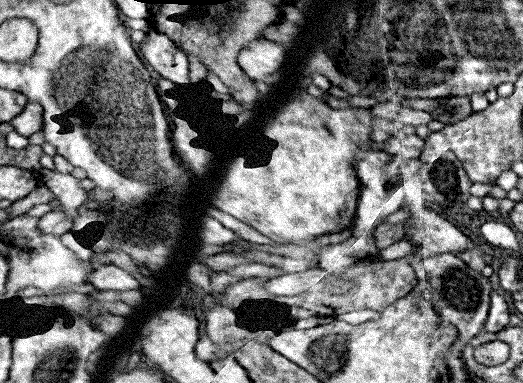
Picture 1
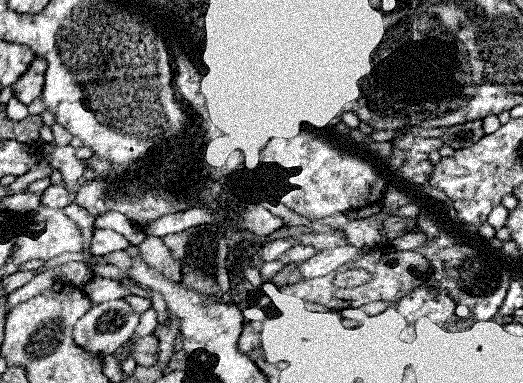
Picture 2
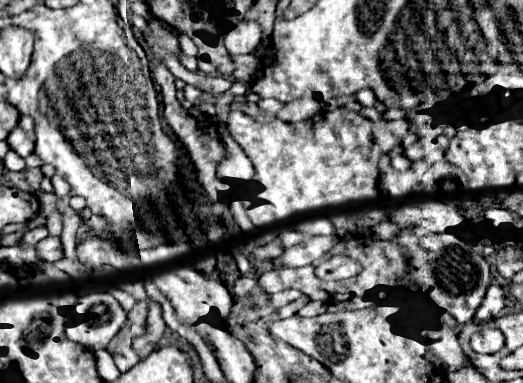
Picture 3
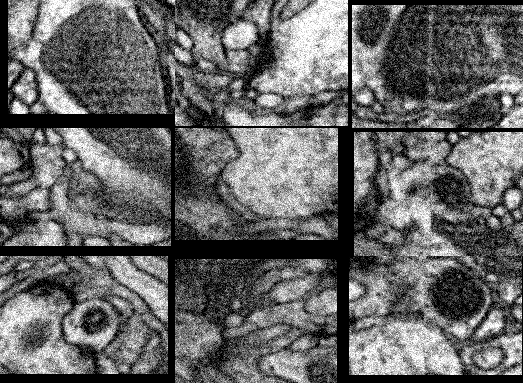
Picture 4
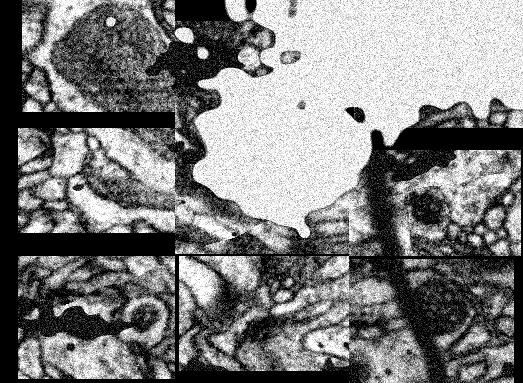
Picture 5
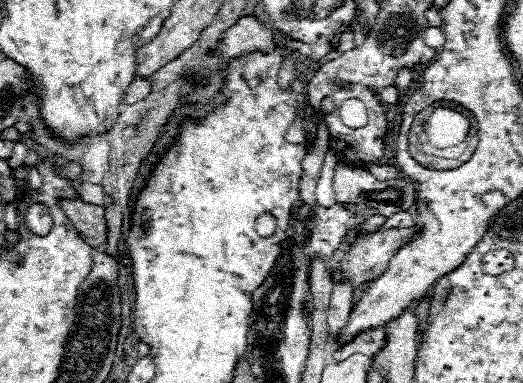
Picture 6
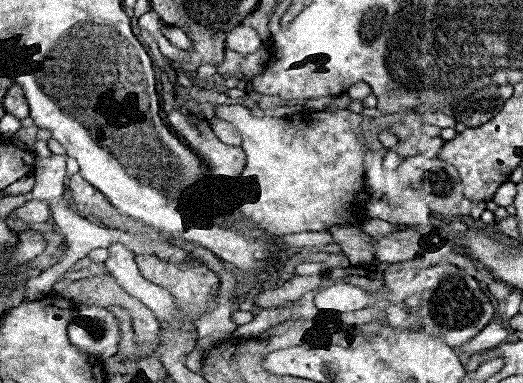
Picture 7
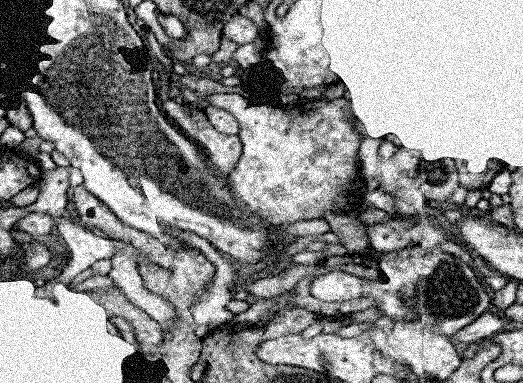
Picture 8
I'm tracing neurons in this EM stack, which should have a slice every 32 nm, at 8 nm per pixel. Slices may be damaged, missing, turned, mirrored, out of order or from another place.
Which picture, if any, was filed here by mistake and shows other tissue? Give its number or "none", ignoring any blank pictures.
6

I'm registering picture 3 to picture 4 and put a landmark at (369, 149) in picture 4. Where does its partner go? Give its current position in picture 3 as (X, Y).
(367, 152)

